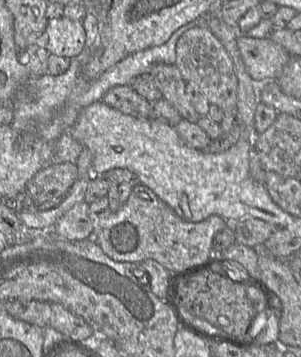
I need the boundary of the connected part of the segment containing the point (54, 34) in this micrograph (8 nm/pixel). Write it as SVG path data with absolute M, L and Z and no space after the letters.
M62 16L48 20L46 49L50 54L72 59L85 49L85 30L80 20Z

